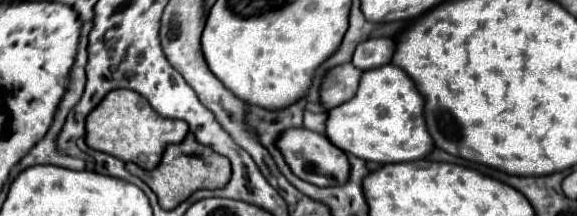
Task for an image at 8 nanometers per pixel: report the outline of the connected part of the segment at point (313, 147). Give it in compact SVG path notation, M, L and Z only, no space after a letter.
M308 128L286 130L282 134L282 140L278 140L278 148L284 152L284 158L292 172L306 182L312 182L316 186L342 186L350 178L348 156L318 132L312 132Z

